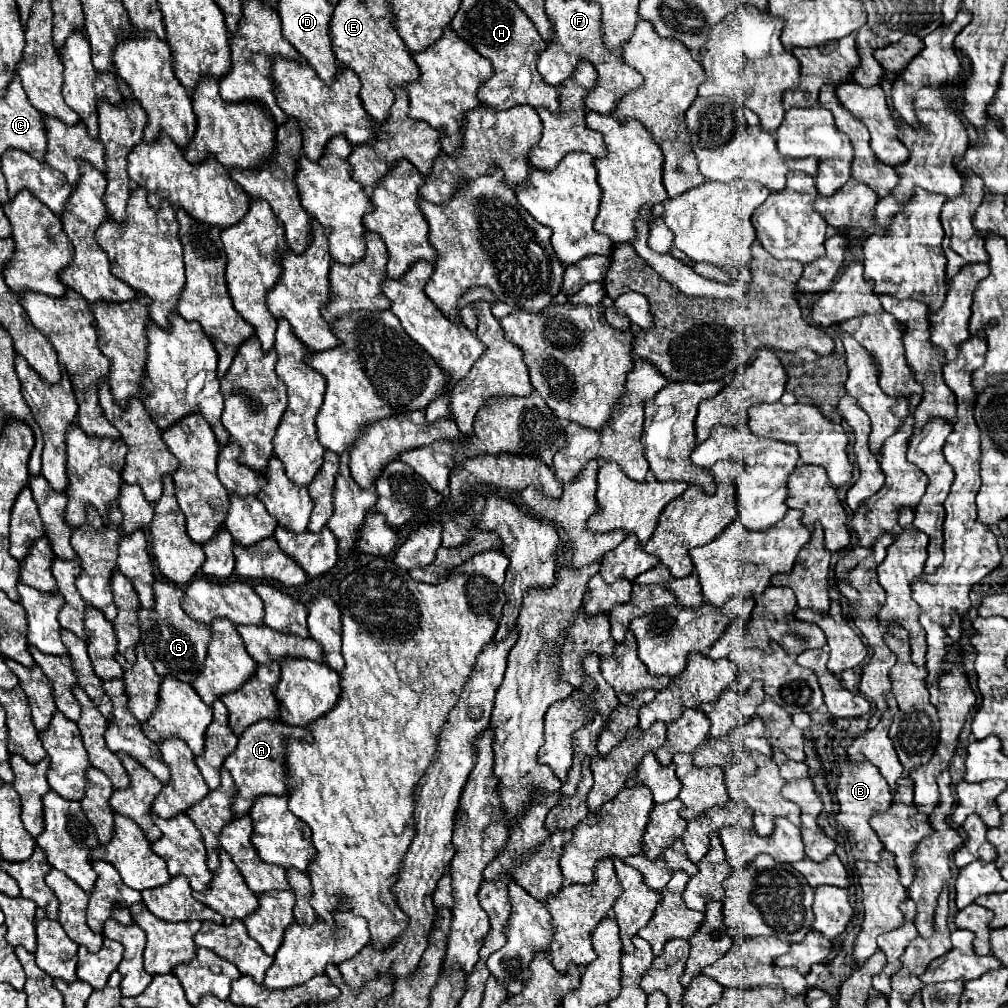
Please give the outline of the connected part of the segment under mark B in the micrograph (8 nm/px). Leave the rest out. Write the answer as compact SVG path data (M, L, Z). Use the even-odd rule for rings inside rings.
M848 757L840 763L840 781L836 787L836 797L838 797L838 813L836 813L836 823L840 827L844 827L844 831L848 833L848 841L852 843L852 855L854 859L862 859L862 861L880 861L880 851L882 851L882 843L878 841L878 835L874 833L874 829L870 827L870 813L874 809L884 811L890 801L892 801L892 793L890 787L886 785L884 777L878 773L878 767L870 765L870 761L860 761L854 763Z

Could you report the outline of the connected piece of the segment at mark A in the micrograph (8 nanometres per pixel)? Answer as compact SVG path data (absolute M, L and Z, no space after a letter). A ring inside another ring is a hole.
M282 719L278 721L258 721L254 725L250 725L250 729L246 729L246 733L242 733L242 737L238 737L238 745L236 751L232 755L226 757L224 765L226 769L232 773L234 783L238 793L234 795L236 799L232 801L232 809L234 815L242 817L250 813L252 801L258 795L288 795L286 789L286 771L282 769L282 757L284 757L284 737L294 737L296 733L292 733L292 727L286 725Z

